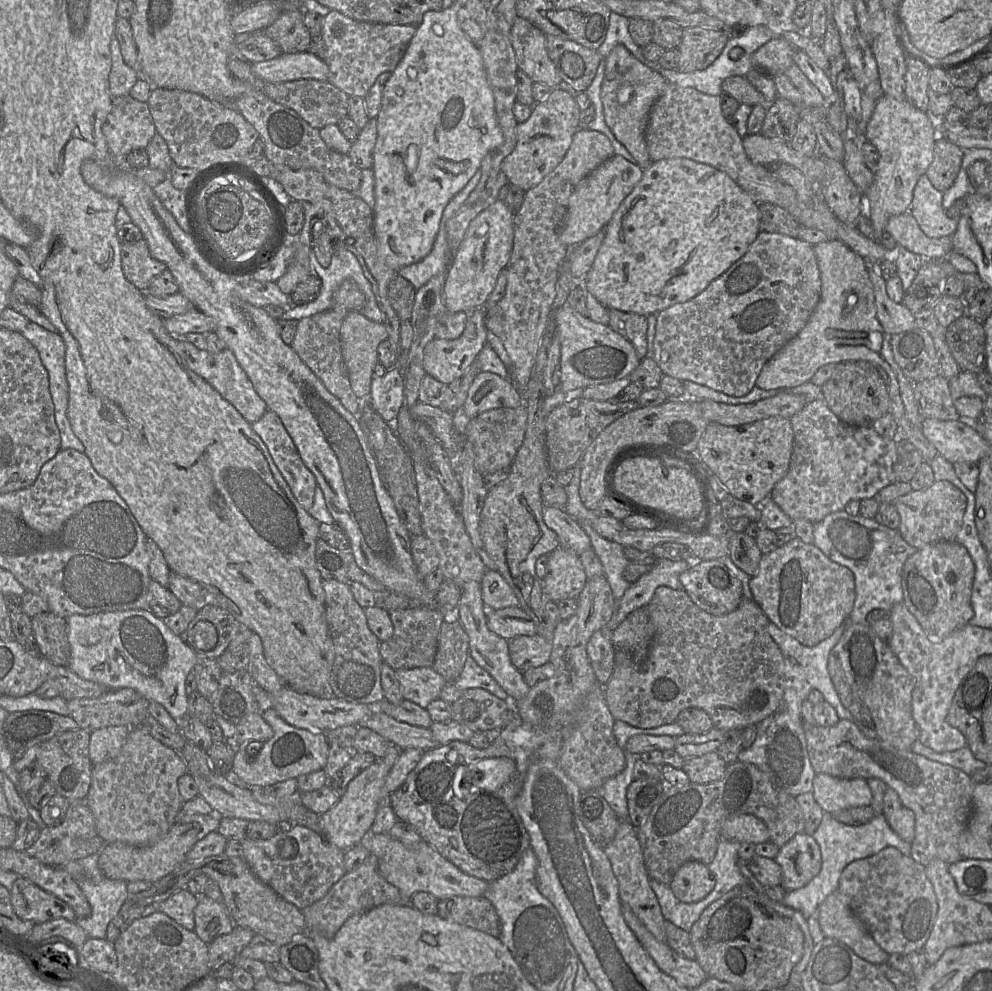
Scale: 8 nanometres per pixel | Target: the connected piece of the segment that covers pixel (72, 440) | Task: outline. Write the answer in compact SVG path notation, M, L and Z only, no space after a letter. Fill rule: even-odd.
M30 322L20 332L39 353L48 372L49 390L54 403L55 422L60 433L61 450L73 449L84 453L84 446L74 434L67 417L68 383L65 371L65 343L57 332L51 332Z

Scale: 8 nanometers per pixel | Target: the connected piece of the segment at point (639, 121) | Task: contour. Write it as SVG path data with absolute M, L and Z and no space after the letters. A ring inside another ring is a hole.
M622 44L616 45L605 58L604 79L601 88L601 101L604 118L615 138L645 170L651 162L645 140L645 131L650 110L663 94L668 82L656 70L638 61Z

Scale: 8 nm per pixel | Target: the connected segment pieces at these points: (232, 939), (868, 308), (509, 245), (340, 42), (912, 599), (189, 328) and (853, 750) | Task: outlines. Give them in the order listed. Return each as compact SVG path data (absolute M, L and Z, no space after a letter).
M237 926L229 934L217 937L208 945L208 966L210 969L226 962L232 962L249 944L255 933Z
M824 240L813 245L821 278L821 296L805 326L787 342L761 369L755 385L764 390L790 389L811 380L823 365L849 360L863 360L882 368L887 374L885 386L889 395L889 412L897 426L898 434L910 441L920 452L925 462L938 455L936 448L925 438L922 431L923 417L920 414L913 394L913 382L901 371L894 360L890 337L876 317L876 307L872 282L867 261L839 240Z
M497 199L492 205L483 210L471 221L464 239L454 254L447 270L443 287L444 302L447 312L465 312L468 319L468 314L471 311L485 305L488 296L496 285L499 273L503 268L507 267L512 253L514 243L514 215L515 214L513 214L501 200Z
M331 10L324 16L321 31L326 45L328 81L349 97L365 98L380 74L395 70L417 27L360 21Z
M956 540L917 549L902 570L903 603L929 636L944 638L973 618L972 585L975 566L967 549Z
M196 308L184 314L162 320L164 329L173 336L184 336L188 333L208 334L215 329L215 322Z
M840 719L834 726L803 722L803 731L816 774L840 779L877 778L897 792L902 804L915 814L915 837L910 853L914 861L925 867L934 860L952 864L962 859L958 841L972 813L976 784L969 775L911 750L899 750L877 738L867 738L846 719Z

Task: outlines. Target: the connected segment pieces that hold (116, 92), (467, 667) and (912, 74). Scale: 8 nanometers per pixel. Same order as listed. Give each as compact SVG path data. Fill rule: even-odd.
M115 30L110 42L110 52L112 62L108 78L110 94L112 97L128 95L139 79L139 73L125 63L120 44L115 37Z
M470 655L465 661L461 674L454 681L454 685L462 691L469 688L483 688L501 699L509 698L499 683Z
M906 57L905 97L916 108L929 112L927 89L930 68L921 59Z

